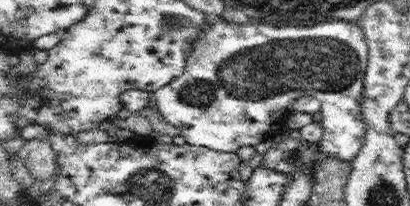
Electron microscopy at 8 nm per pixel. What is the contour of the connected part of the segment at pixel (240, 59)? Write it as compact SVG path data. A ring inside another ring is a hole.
M225 17L215 19L211 23L207 23L205 28L199 29L195 42L192 44L191 54L187 57L186 67L181 76L177 76L175 80L171 80L162 88L154 92L154 99L157 101L157 111L165 119L166 122L181 130L181 137L186 144L193 146L204 146L210 150L220 152L235 152L241 146L257 146L266 140L272 140L283 132L289 118L289 114L293 112L293 102L297 98L303 96L313 96L319 103L323 114L322 140L318 144L320 151L328 156L335 157L343 161L343 163L352 163L361 151L365 139L366 125L363 121L363 83L366 68L368 65L368 46L359 24L351 24L351 22L327 22L327 24L315 24L309 28L295 28L295 26L267 26L267 24L231 24L227 22Z

